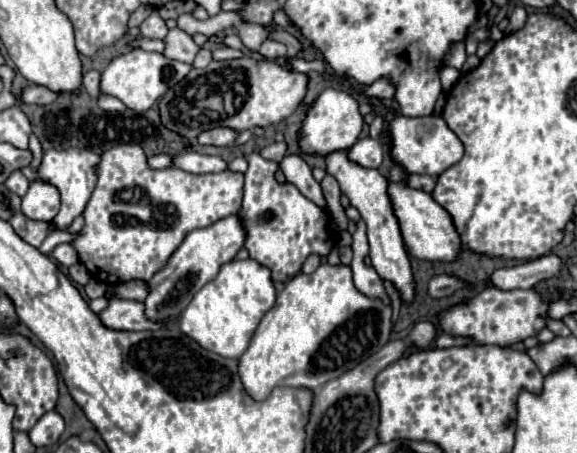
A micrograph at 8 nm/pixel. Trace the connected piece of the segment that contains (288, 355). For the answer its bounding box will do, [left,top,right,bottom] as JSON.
[239,265,391,401]

